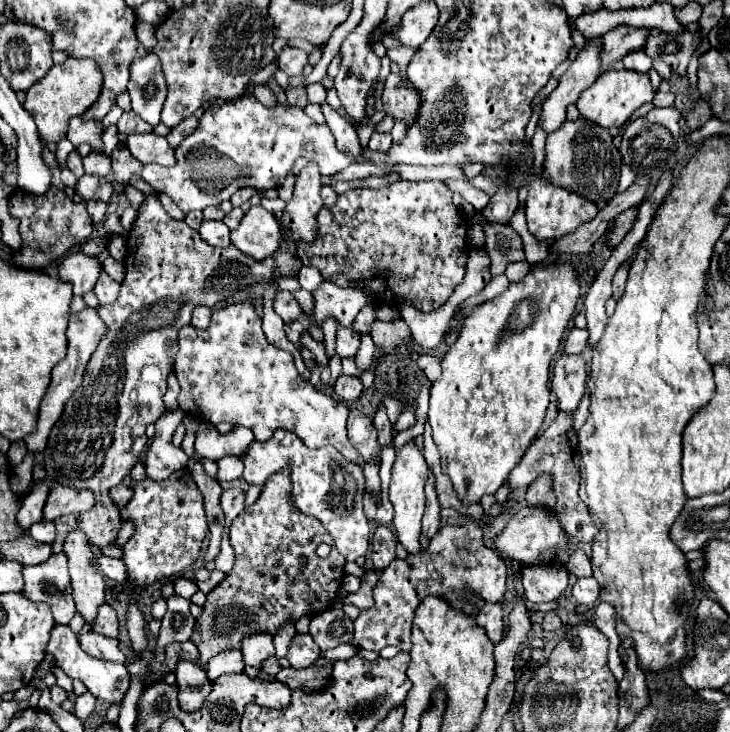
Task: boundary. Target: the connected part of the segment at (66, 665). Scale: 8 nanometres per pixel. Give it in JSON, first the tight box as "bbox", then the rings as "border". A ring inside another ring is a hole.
{"bbox":[46,624,130,704],"border":[[[60,624],[54,626],[46,650],[50,654],[54,654],[58,668],[62,668],[68,676],[74,676],[74,678],[82,680],[86,684],[86,688],[96,698],[100,698],[104,702],[110,702],[110,704],[122,704],[122,700],[124,700],[124,696],[126,696],[126,692],[130,688],[130,674],[128,674],[124,664],[114,664],[114,662],[108,662],[108,660],[94,660],[92,656],[86,656],[80,650],[78,638],[70,630],[70,626],[60,626]]]}

